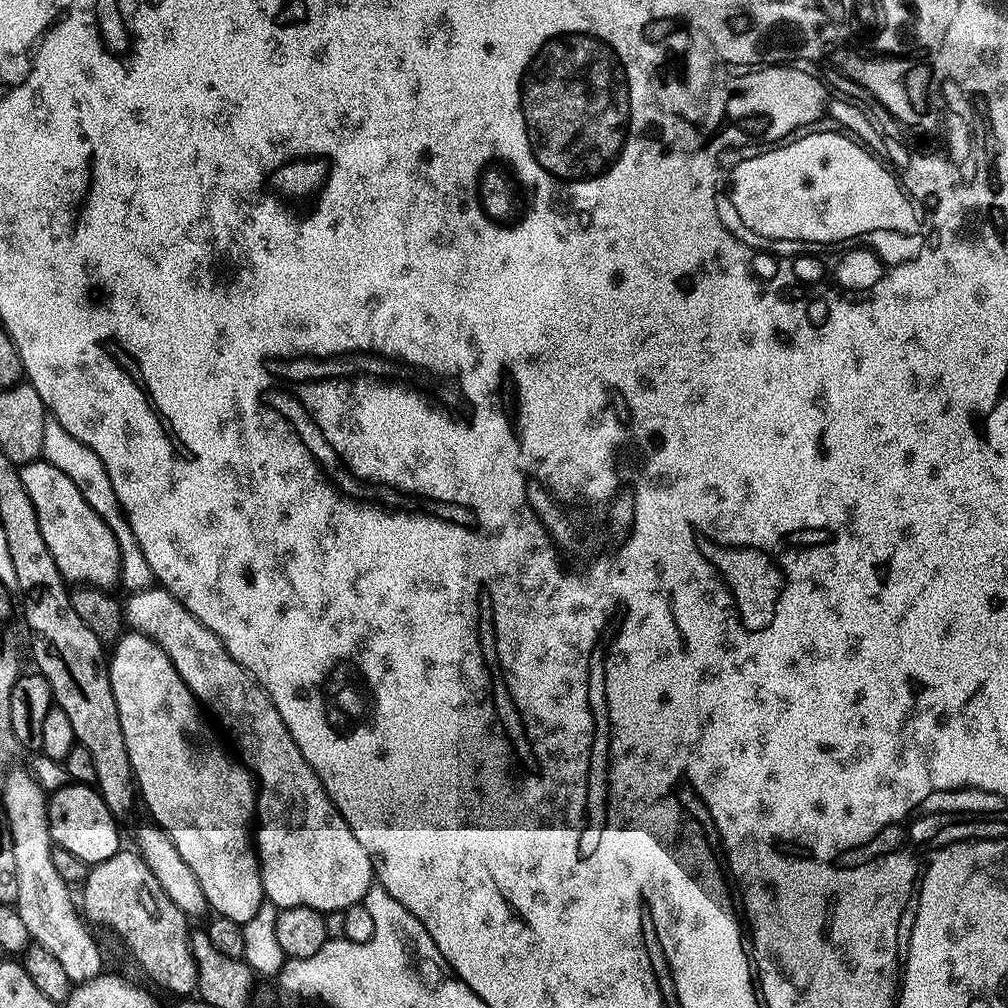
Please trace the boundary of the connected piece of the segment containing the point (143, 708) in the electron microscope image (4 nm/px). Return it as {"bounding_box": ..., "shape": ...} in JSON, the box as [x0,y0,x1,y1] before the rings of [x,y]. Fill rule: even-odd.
{"bounding_box":[107,631,264,926],"shape":[[[125,631],[115,641],[107,657],[108,681],[122,722],[122,738],[130,754],[130,766],[139,799],[148,807],[153,821],[167,832],[178,846],[178,854],[186,858],[186,866],[194,870],[208,899],[208,907],[217,916],[225,916],[243,926],[258,913],[264,898],[260,857],[256,855],[250,825],[256,810],[256,785],[252,773],[239,759],[227,756],[220,748],[208,748],[208,724],[196,695],[182,682],[168,652],[149,636]]]}

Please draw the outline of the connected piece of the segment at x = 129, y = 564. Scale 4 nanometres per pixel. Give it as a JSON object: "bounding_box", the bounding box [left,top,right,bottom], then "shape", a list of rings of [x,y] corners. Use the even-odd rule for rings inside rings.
{"bounding_box":[42,418,154,593],"shape":[[[51,418],[46,422],[46,430],[42,434],[42,446],[44,447],[43,459],[58,466],[58,470],[62,470],[62,474],[66,474],[66,478],[70,478],[74,486],[78,486],[78,494],[82,494],[82,498],[90,502],[90,510],[94,510],[94,514],[98,514],[98,518],[102,518],[102,522],[114,534],[120,547],[120,584],[128,587],[129,593],[144,592],[153,587],[154,577],[146,562],[146,554],[142,554],[134,538],[134,530],[130,530],[128,520],[120,509],[120,503],[114,494],[114,486],[110,482],[110,474],[106,474],[106,466],[102,466],[102,458],[98,458],[98,454],[94,454],[90,446],[78,442],[78,438],[70,434],[70,430],[66,430],[57,420]]]}

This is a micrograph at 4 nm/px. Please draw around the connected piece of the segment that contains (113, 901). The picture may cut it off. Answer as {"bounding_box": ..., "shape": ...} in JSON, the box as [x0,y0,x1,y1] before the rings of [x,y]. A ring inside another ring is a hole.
{"bounding_box":[82,850,196,998],"shape":[[[121,850],[114,854],[114,858],[106,858],[106,862],[91,865],[88,869],[88,876],[84,879],[82,891],[84,891],[84,904],[82,900],[83,915],[87,917],[93,925],[101,924],[102,927],[109,928],[112,932],[117,932],[117,934],[124,939],[125,946],[132,951],[133,958],[140,963],[141,970],[144,971],[158,987],[165,988],[168,992],[173,992],[173,994],[176,995],[176,998],[188,998],[196,992],[196,963],[194,962],[194,954],[192,953],[190,927],[188,928],[188,924],[190,924],[189,917],[185,916],[182,910],[178,910],[178,906],[174,906],[174,902],[170,902],[166,890],[162,890],[158,878],[154,878],[154,874],[150,874],[150,866],[146,866],[146,862],[140,855],[132,850],[129,850],[129,852],[127,852],[127,850]]]}

